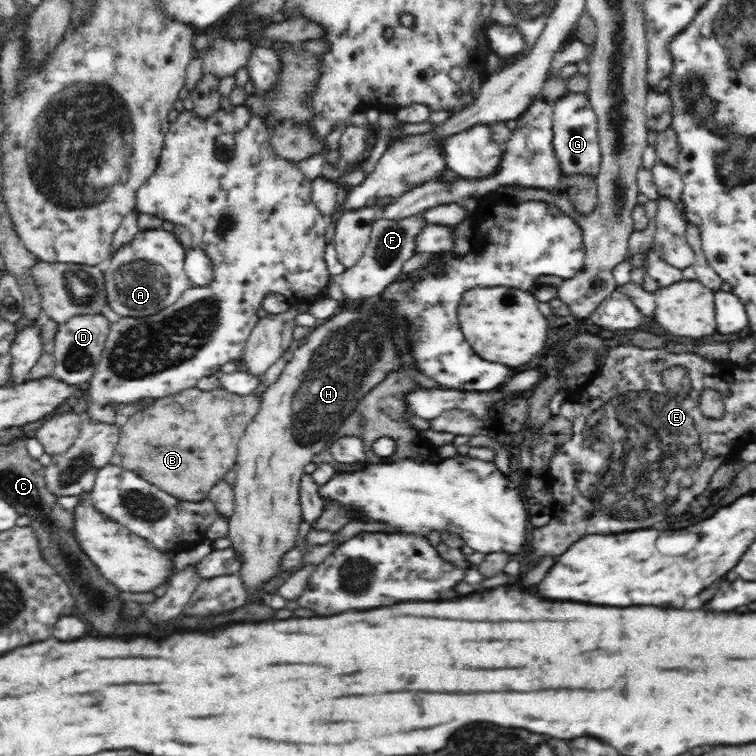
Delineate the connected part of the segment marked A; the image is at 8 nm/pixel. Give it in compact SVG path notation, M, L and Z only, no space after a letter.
M148 229L141 231L131 240L122 250L111 254L108 260L109 266L104 272L105 290L107 304L120 316L125 317L145 317L152 316L160 312L163 308L172 305L175 301L180 300L180 296L191 288L189 276L184 270L184 260L186 250L172 232L164 229Z

